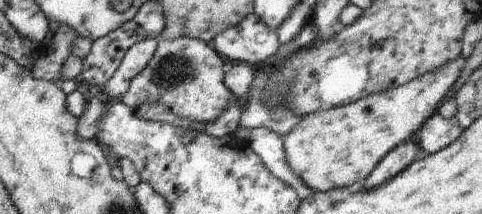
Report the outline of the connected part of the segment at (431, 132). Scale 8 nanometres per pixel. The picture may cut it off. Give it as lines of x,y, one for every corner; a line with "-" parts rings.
435,114
419,130
419,145
427,154
437,153
452,144
464,132
458,123

